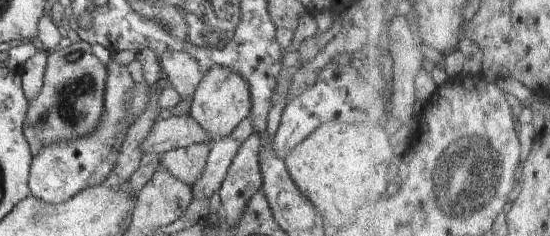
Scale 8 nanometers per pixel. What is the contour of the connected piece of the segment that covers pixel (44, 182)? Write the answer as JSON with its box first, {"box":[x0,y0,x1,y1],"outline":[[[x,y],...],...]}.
{"box":[29,59,135,203],"outline":[[[112,59],[109,61],[104,86],[103,114],[100,116],[97,126],[85,136],[66,141],[58,140],[42,146],[38,155],[32,158],[29,171],[29,190],[34,197],[50,203],[66,202],[67,199],[73,198],[83,189],[99,186],[105,181],[115,168],[115,161],[118,159],[122,143],[129,131],[129,127],[127,128],[127,118],[129,117],[127,102],[131,99],[131,92],[135,87],[135,83],[127,65],[121,65]]]}

